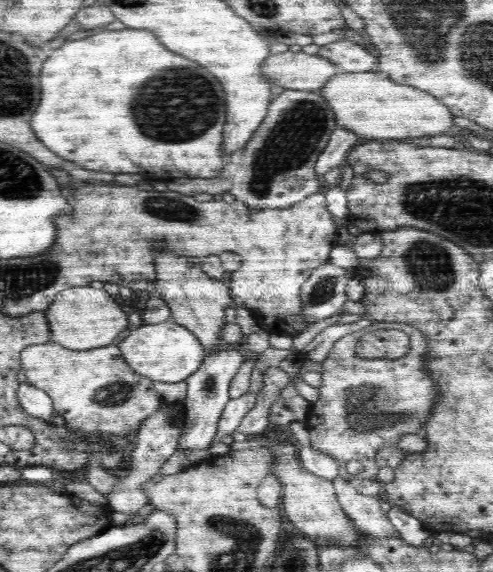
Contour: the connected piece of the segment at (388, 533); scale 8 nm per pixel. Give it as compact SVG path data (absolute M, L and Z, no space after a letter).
M340 476L332 480L341 509L353 521L363 537L393 537L401 539L387 514L381 509L383 498L364 495L354 488L349 480Z

